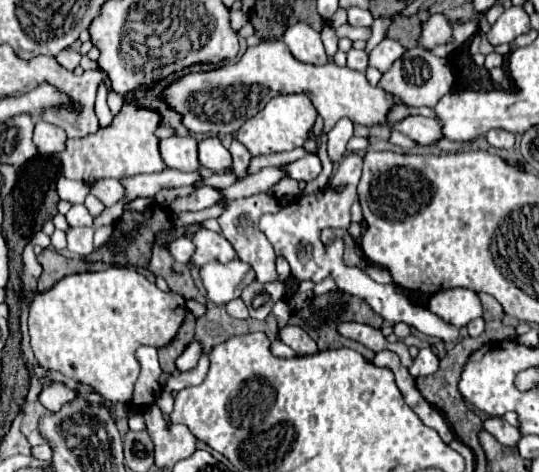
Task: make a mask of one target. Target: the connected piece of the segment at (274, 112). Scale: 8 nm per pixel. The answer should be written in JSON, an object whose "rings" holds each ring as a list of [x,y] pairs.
{"rings":[[[277,95],[255,117],[247,119],[241,125],[241,129],[237,131],[237,141],[243,143],[253,157],[291,151],[295,147],[301,147],[309,139],[309,131],[313,129],[315,119],[317,111],[307,95]]]}

